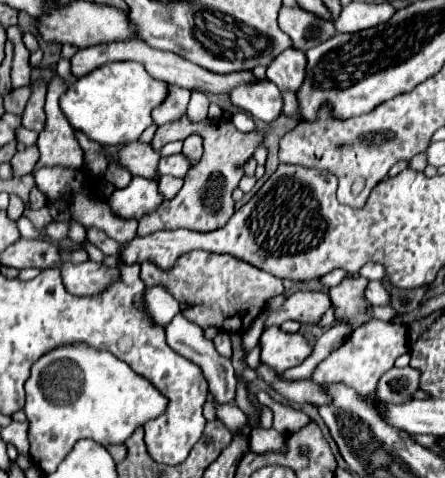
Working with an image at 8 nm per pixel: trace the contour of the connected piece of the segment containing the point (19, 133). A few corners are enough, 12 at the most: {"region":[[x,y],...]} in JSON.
{"region":[[23,126],[16,131],[17,142],[29,147],[36,143],[38,133]]}

